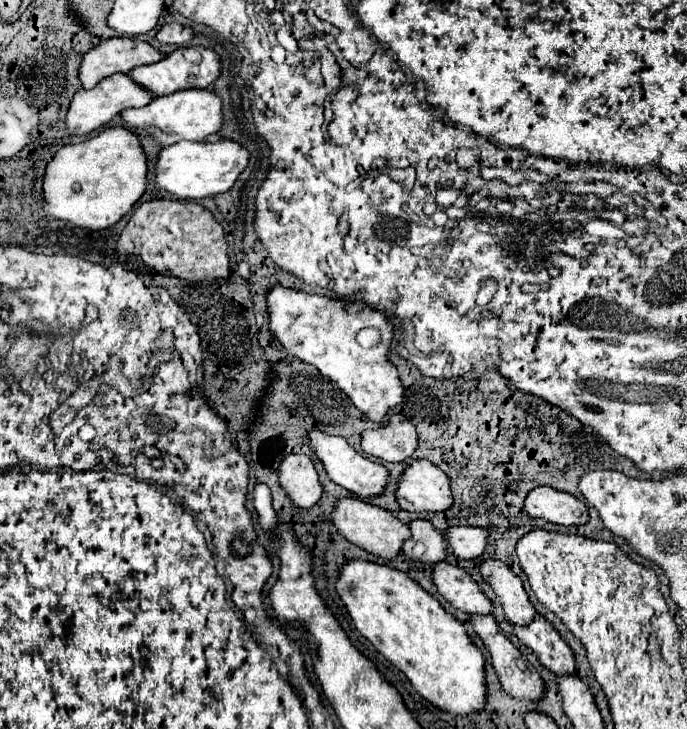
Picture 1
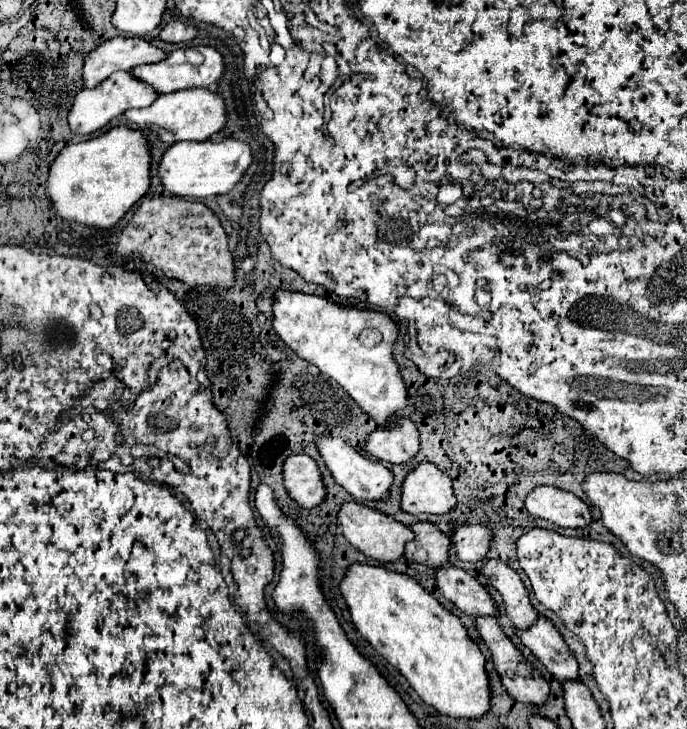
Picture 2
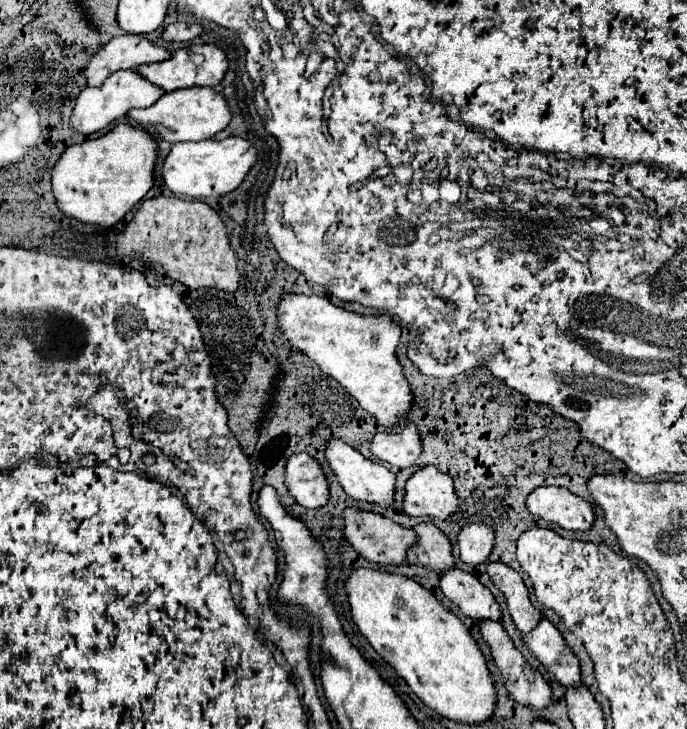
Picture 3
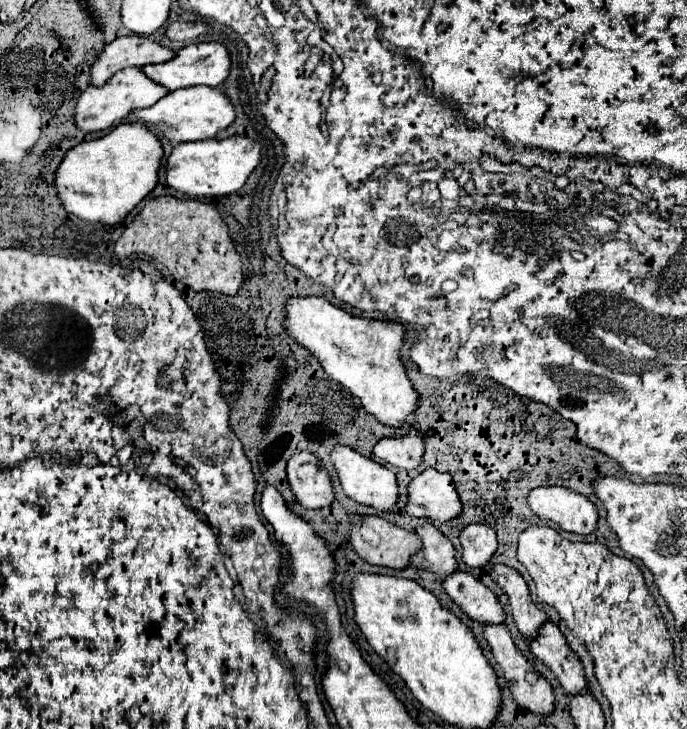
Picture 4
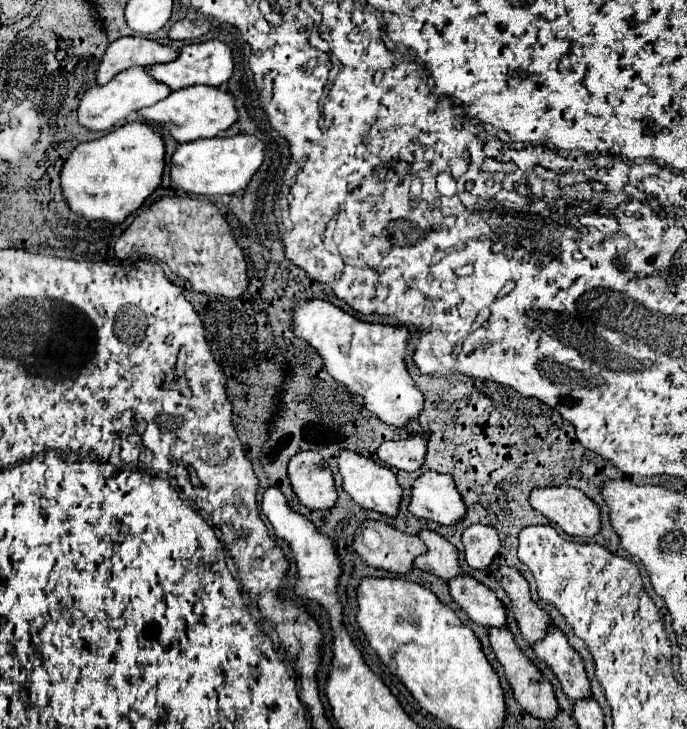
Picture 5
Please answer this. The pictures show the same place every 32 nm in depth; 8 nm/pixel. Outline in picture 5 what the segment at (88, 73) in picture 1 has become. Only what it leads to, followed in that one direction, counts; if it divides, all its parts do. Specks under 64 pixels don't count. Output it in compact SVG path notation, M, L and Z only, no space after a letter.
M124 36L108 44L102 60L96 66L96 84L106 84L118 72L132 66L152 66L162 62L172 62L178 52L170 46L162 46L144 36Z

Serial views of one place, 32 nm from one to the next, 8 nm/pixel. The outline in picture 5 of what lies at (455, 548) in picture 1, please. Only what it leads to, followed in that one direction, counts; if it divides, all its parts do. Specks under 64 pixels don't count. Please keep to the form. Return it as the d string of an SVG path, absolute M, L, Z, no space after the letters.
M472 524L462 534L462 544L466 552L466 564L470 568L486 570L500 548L498 534L492 526Z

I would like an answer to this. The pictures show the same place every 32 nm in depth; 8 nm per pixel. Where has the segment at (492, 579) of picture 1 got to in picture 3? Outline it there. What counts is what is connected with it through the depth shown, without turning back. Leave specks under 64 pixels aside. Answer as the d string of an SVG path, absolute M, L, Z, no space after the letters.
M488 562L484 572L492 578L492 584L504 594L508 612L518 630L530 632L538 624L542 614L532 606L528 598L528 588L524 586L520 574L502 562Z

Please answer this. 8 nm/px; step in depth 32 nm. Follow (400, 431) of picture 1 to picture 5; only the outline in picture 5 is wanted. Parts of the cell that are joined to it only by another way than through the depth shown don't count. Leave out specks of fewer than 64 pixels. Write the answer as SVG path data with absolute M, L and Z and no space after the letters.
M410 434L404 440L388 440L378 446L376 456L394 468L414 472L424 462L426 440L420 434Z

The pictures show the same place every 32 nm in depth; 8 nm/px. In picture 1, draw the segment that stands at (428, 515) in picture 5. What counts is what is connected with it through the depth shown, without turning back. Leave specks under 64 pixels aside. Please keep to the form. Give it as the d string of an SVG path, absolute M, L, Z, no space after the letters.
M414 460L398 480L396 500L402 510L440 512L452 504L450 480L428 460Z

